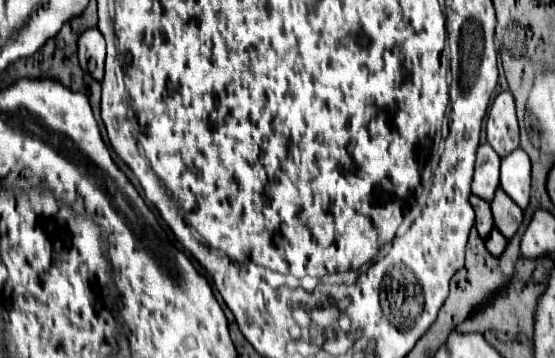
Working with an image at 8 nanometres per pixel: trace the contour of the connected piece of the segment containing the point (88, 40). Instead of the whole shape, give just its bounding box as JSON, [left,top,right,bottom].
[78,28,106,80]

